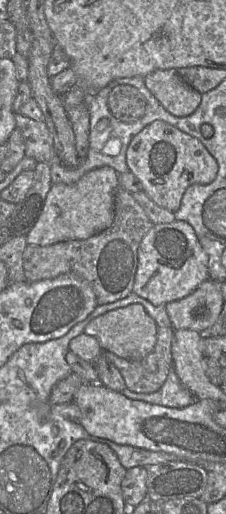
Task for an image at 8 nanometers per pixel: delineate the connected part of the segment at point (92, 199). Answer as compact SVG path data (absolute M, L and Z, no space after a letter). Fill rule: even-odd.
M110 166L91 170L74 184L53 184L38 221L26 236L28 245L44 247L63 241L85 240L108 229L114 221L115 194L119 186L119 174Z

